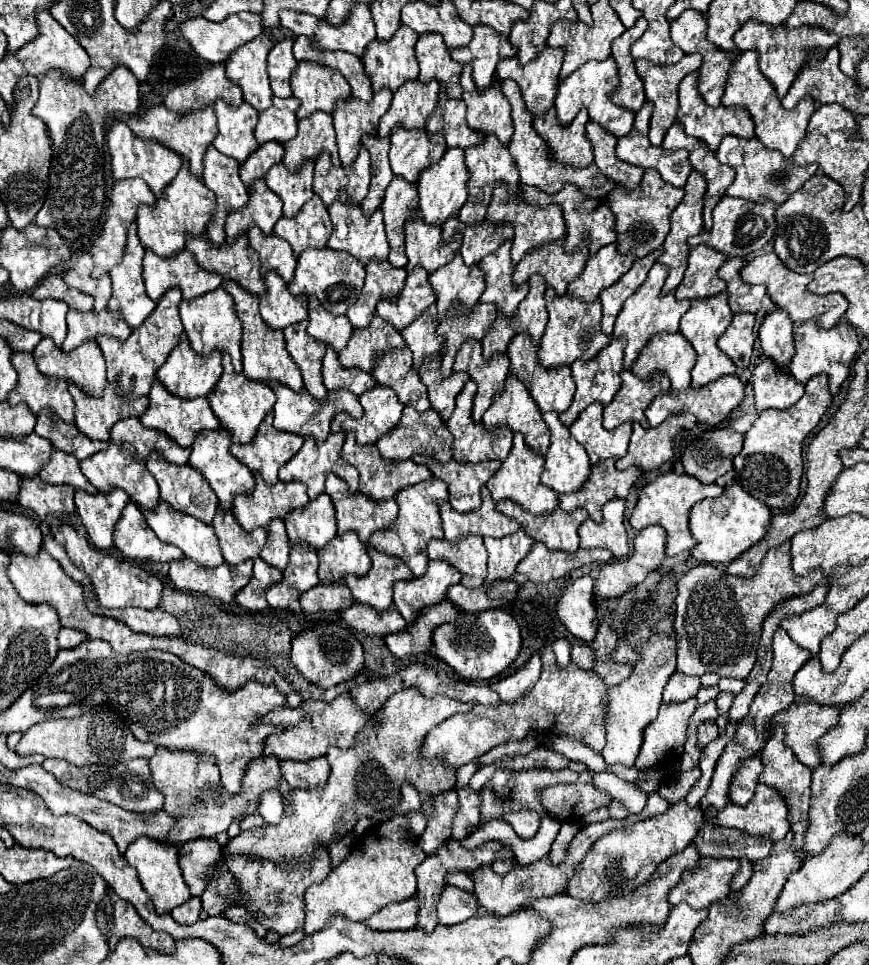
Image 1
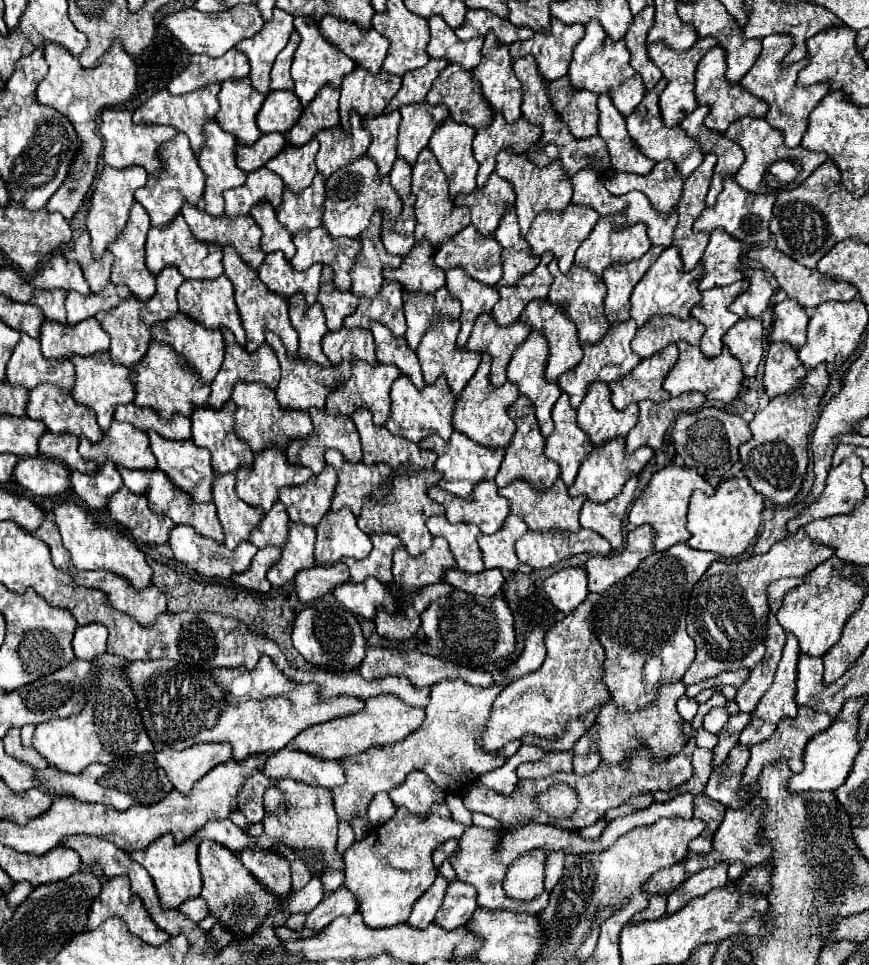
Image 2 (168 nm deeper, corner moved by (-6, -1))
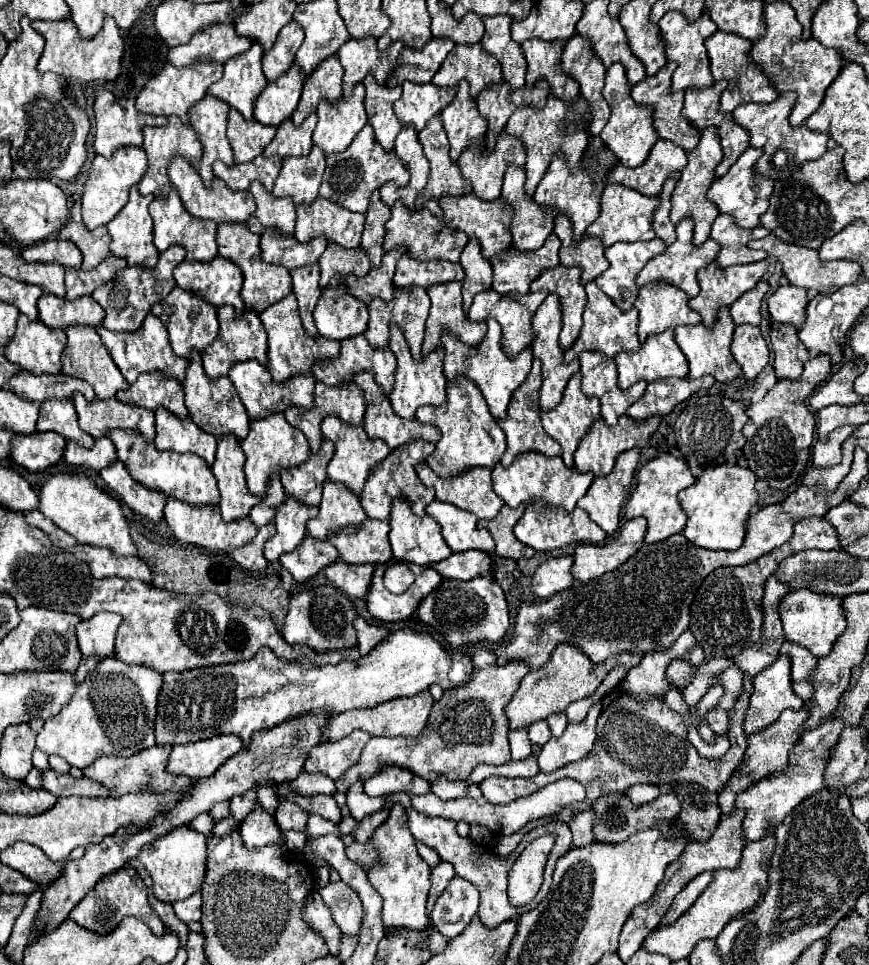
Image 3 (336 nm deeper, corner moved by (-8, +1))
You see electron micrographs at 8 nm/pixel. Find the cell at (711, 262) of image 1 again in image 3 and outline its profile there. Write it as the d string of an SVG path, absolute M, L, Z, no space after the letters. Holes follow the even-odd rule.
M718 216L712 224L710 238L720 244L716 264L726 270L736 264L752 264L764 260L768 254L764 250L750 250L748 240L752 232L738 228L730 216Z

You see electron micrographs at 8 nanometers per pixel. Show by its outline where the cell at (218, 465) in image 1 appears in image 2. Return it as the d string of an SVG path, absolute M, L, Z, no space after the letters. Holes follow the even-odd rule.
M228 400L220 410L212 410L212 408L204 408L204 410L196 410L196 414L192 414L192 440L196 446L208 448L212 454L212 466L218 474L226 474L226 472L234 472L240 466L248 468L254 460L254 454L250 450L250 446L246 442L240 442L240 438L236 438L234 432L234 414L236 414L236 404L232 400Z

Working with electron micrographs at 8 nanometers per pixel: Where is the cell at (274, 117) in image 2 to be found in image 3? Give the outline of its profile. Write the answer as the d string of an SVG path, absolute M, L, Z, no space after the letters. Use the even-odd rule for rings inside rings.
M292 64L286 76L268 82L266 92L258 96L258 100L254 102L254 120L266 126L280 126L294 114L294 108L298 106L300 100L300 90L302 72L298 72L298 66Z

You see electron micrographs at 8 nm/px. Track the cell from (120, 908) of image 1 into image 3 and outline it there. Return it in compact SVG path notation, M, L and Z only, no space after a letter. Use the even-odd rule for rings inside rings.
M124 866L120 870L116 870L114 874L104 876L82 900L78 906L72 908L70 918L80 924L82 928L88 928L92 932L98 934L108 934L116 928L116 924L124 918L124 916L136 916L144 922L162 922L158 918L158 914L152 910L152 906L148 904L146 898L146 884L142 882L142 878L136 874L134 868Z

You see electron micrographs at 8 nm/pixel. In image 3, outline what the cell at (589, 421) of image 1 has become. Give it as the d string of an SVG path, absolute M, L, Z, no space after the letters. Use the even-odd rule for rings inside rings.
M582 352L580 360L582 374L582 392L590 398L600 400L600 414L608 426L614 426L626 410L644 396L646 382L638 382L622 392L616 384L618 372L614 360L606 360L606 356L594 356L594 352Z

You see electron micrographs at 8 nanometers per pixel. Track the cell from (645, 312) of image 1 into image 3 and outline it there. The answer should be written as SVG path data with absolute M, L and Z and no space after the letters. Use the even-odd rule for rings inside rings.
M690 218L682 220L682 222L676 226L676 234L678 234L676 242L674 242L672 246L668 246L662 256L656 256L654 260L650 260L650 262L642 268L642 272L640 272L638 278L636 278L638 288L648 286L648 284L652 284L652 282L666 282L666 284L672 284L672 286L680 288L682 292L686 292L688 298L698 296L698 292L700 292L698 272L700 272L702 268L706 268L708 264L714 262L714 258L716 258L716 254L718 254L718 244L714 244L714 240L708 238L702 246L694 246L694 244L692 244L692 230L694 230L694 222L692 222Z

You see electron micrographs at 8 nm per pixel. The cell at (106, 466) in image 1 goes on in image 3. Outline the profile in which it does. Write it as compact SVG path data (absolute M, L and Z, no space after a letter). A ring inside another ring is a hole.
M74 396L74 406L78 412L78 424L80 428L90 434L92 438L102 438L108 436L110 430L122 428L122 430L136 430L144 436L146 442L152 442L156 432L154 432L154 412L146 412L146 408L134 408L132 404L118 404L118 400L94 400L94 404L86 404L84 396Z

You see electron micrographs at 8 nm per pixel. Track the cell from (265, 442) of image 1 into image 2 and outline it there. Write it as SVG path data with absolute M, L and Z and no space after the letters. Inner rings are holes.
M240 382L240 384L236 384L236 390L232 392L232 400L238 406L236 434L250 444L254 454L264 450L270 444L278 444L278 446L286 448L290 440L308 438L312 434L310 414L304 414L304 410L284 410L276 402L276 396L272 390L268 390L268 386L260 386L254 382Z

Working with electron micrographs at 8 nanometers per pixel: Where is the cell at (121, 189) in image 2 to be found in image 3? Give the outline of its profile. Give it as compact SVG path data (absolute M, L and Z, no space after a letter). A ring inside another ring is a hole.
M120 148L114 152L110 160L104 156L96 156L88 180L84 184L82 194L82 220L88 230L96 230L98 226L106 226L128 202L128 192L132 186L136 186L142 176L146 174L146 152L142 148Z

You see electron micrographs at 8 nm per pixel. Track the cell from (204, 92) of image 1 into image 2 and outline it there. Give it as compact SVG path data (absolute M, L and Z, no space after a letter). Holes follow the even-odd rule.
M236 48L228 50L220 58L208 58L206 54L192 54L188 66L172 78L168 90L172 94L186 94L190 90L208 86L212 82L224 82L228 78L246 78L250 72L248 58Z

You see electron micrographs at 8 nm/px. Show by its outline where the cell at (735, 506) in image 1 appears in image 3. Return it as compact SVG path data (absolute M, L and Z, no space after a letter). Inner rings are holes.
M720 464L718 468L708 468L694 486L684 488L678 494L678 500L688 516L684 536L700 548L738 550L746 536L746 520L750 518L750 512L758 502L754 486L754 472L738 464Z

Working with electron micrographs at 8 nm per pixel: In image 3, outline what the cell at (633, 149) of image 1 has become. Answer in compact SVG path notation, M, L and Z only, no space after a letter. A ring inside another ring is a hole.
M668 62L662 72L654 74L654 76L648 76L646 80L642 80L642 84L636 84L632 88L632 98L636 104L642 104L642 106L648 106L654 110L652 112L652 120L654 120L654 128L658 132L658 136L662 140L670 140L674 144L678 144L680 148L684 148L684 152L694 152L694 148L698 146L700 142L700 132L688 122L682 118L682 102L684 102L684 94L682 92L670 92L670 76L672 72L676 70L676 66L672 62Z

